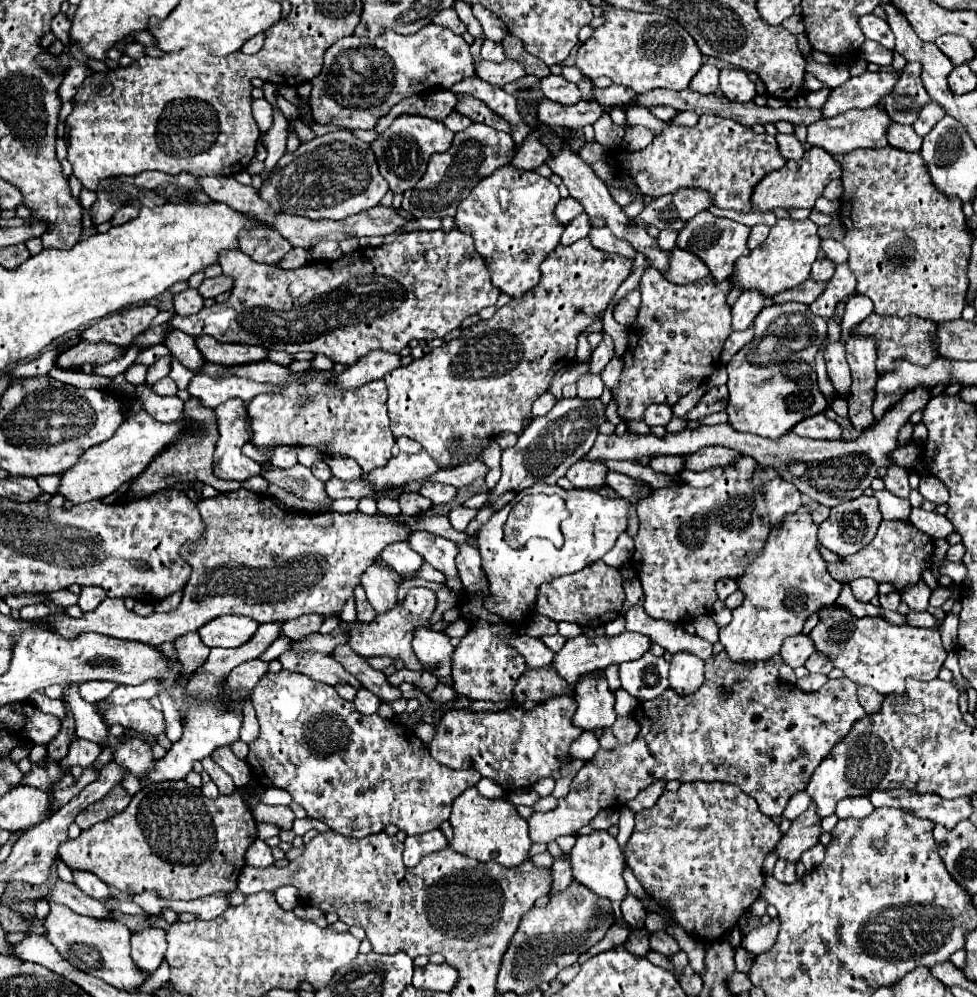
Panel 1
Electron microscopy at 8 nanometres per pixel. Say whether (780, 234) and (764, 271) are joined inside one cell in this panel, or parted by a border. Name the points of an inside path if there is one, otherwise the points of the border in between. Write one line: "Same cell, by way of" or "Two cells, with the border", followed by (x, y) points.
Same cell, by way of (773, 251)

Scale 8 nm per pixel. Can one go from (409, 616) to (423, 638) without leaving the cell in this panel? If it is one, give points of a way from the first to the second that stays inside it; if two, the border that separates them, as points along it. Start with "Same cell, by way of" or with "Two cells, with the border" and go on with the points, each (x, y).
Two cells, with the border (424, 670), (423, 665), (421, 665), (421, 662), (415, 655), (411, 643), (414, 637), (414, 630), (417, 627), (428, 626)

